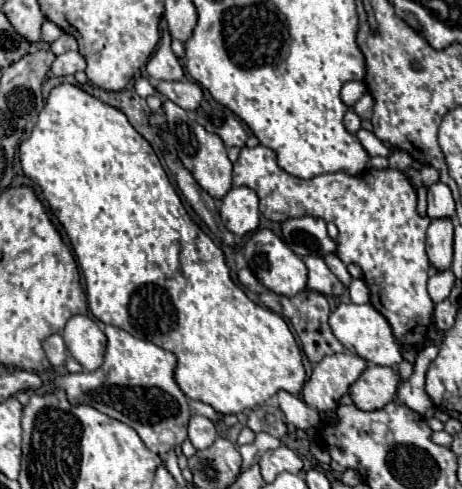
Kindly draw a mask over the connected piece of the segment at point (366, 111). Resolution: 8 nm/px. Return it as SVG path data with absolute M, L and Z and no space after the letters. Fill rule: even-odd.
M366 92L356 104L354 104L354 112L362 118L368 120L372 116L372 106L374 106L374 98L370 96L370 92Z

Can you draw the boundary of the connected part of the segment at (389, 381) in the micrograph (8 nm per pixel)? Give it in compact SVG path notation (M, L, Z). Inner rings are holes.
M368 366L352 384L350 396L362 410L378 410L396 398L400 384L398 370L392 366Z

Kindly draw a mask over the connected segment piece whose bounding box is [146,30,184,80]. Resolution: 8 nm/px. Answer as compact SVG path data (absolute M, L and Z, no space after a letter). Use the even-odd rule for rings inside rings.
M168 30L162 32L162 40L160 46L156 48L156 52L152 54L152 58L146 64L148 76L152 80L182 80L184 78L184 68L180 64L180 60L174 56L174 52L170 50L170 34Z

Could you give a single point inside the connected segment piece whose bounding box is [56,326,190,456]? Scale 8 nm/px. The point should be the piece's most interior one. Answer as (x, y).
(135, 385)

